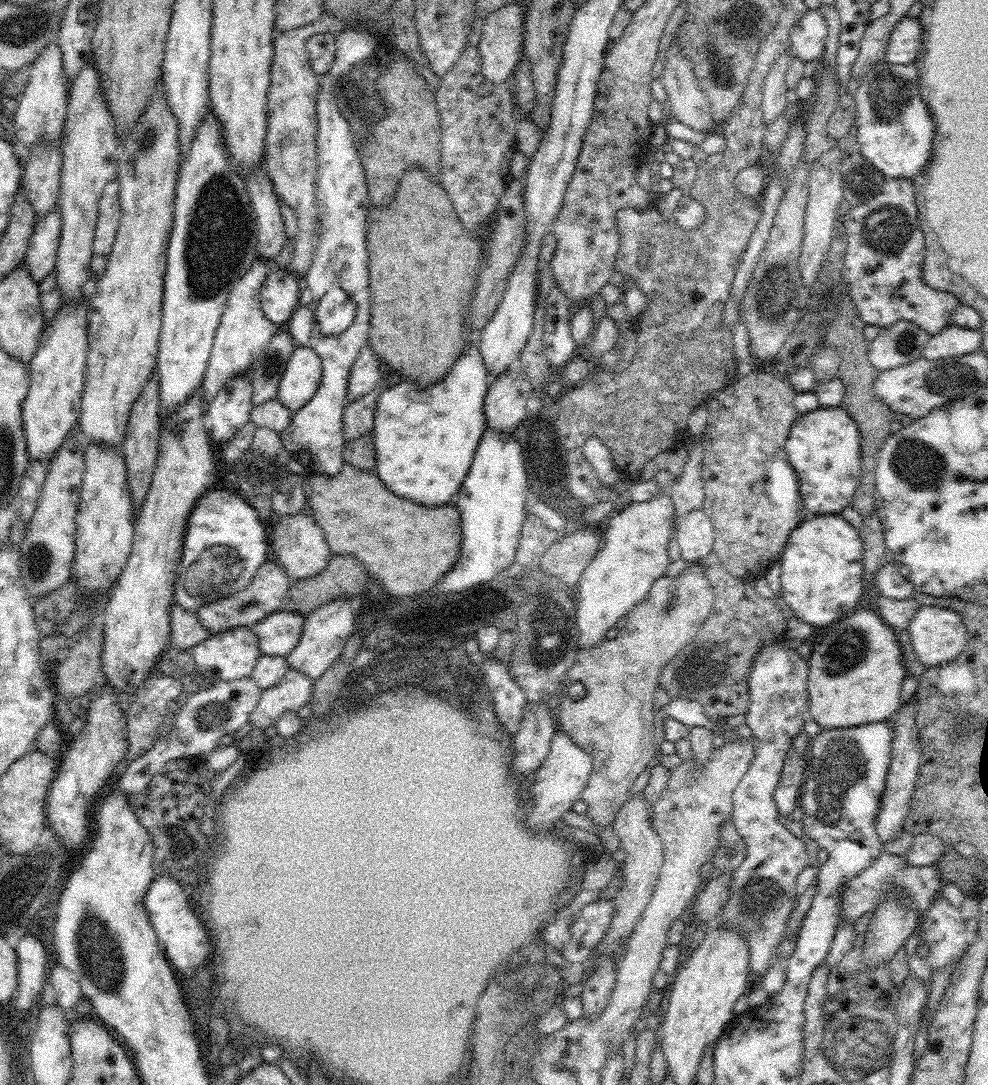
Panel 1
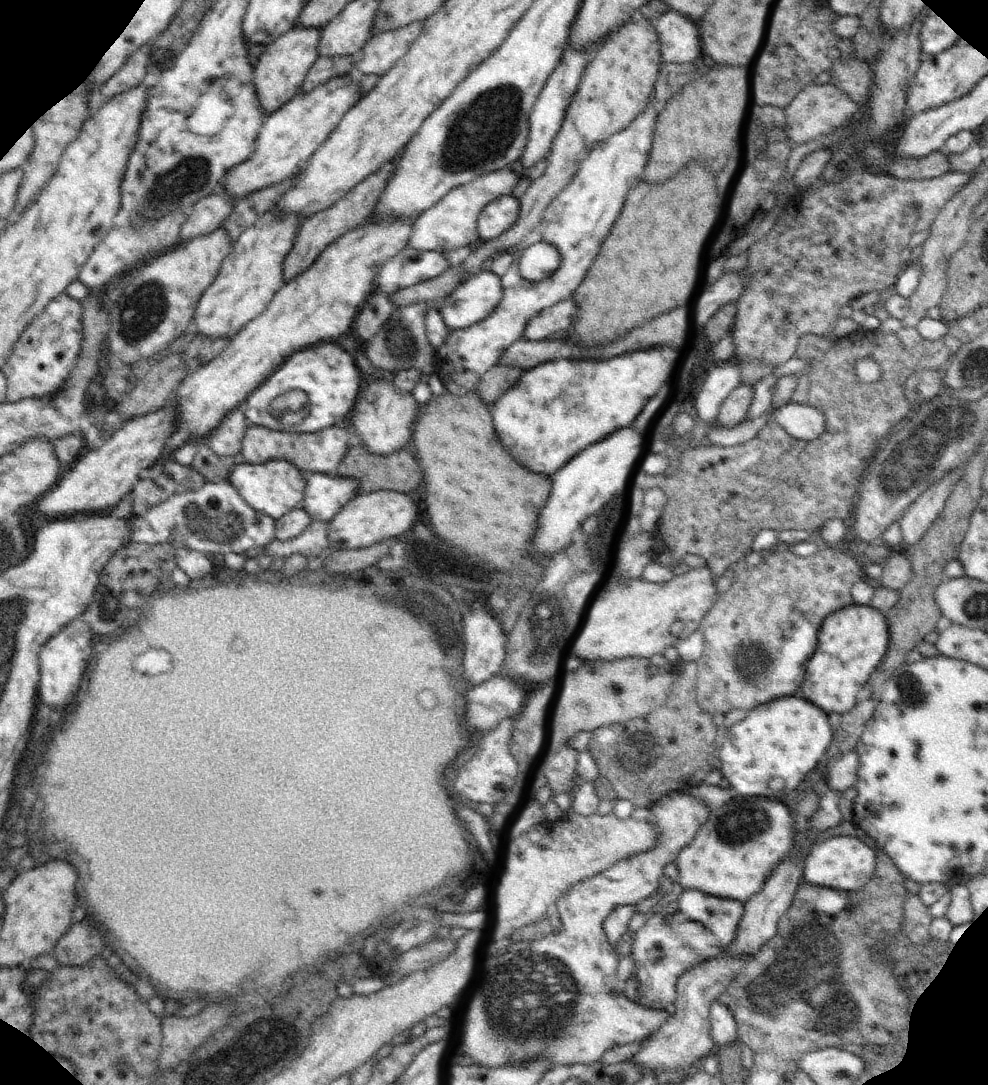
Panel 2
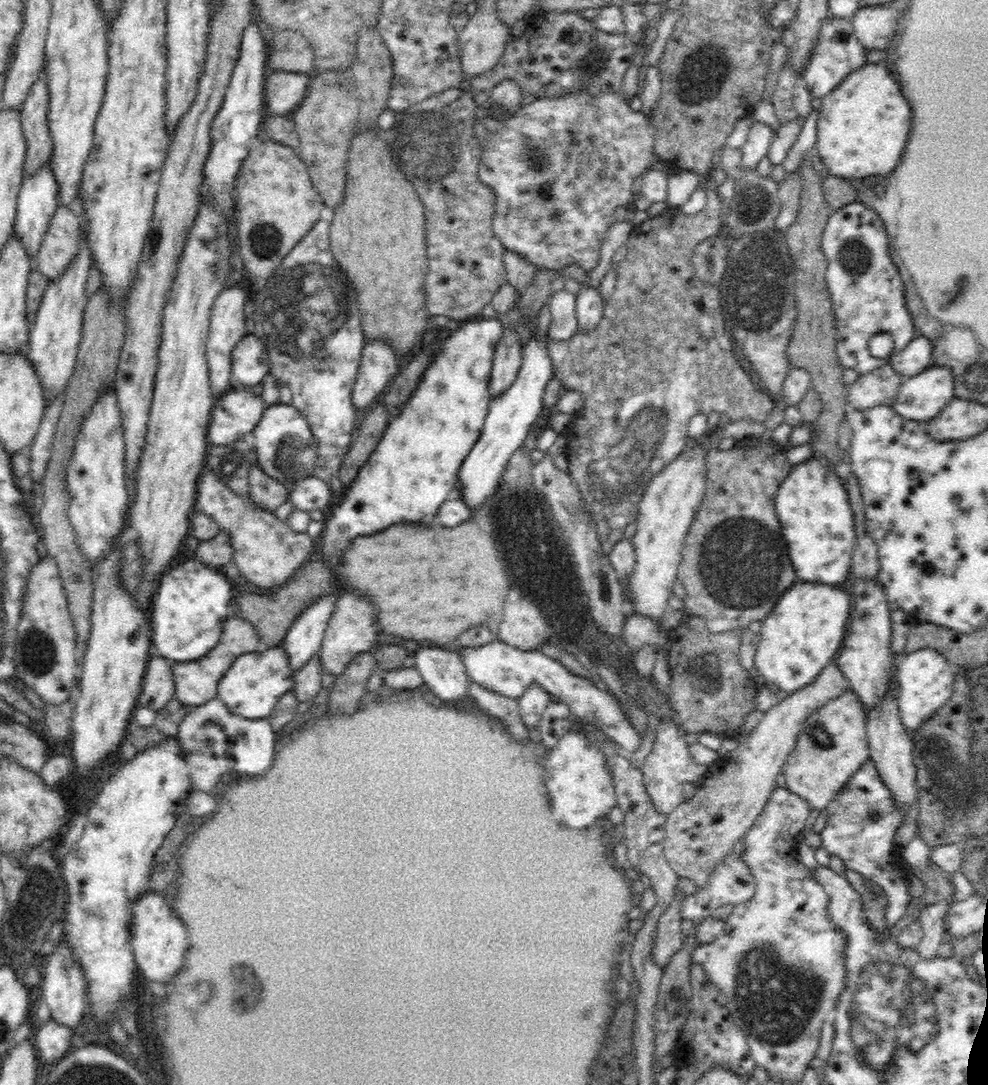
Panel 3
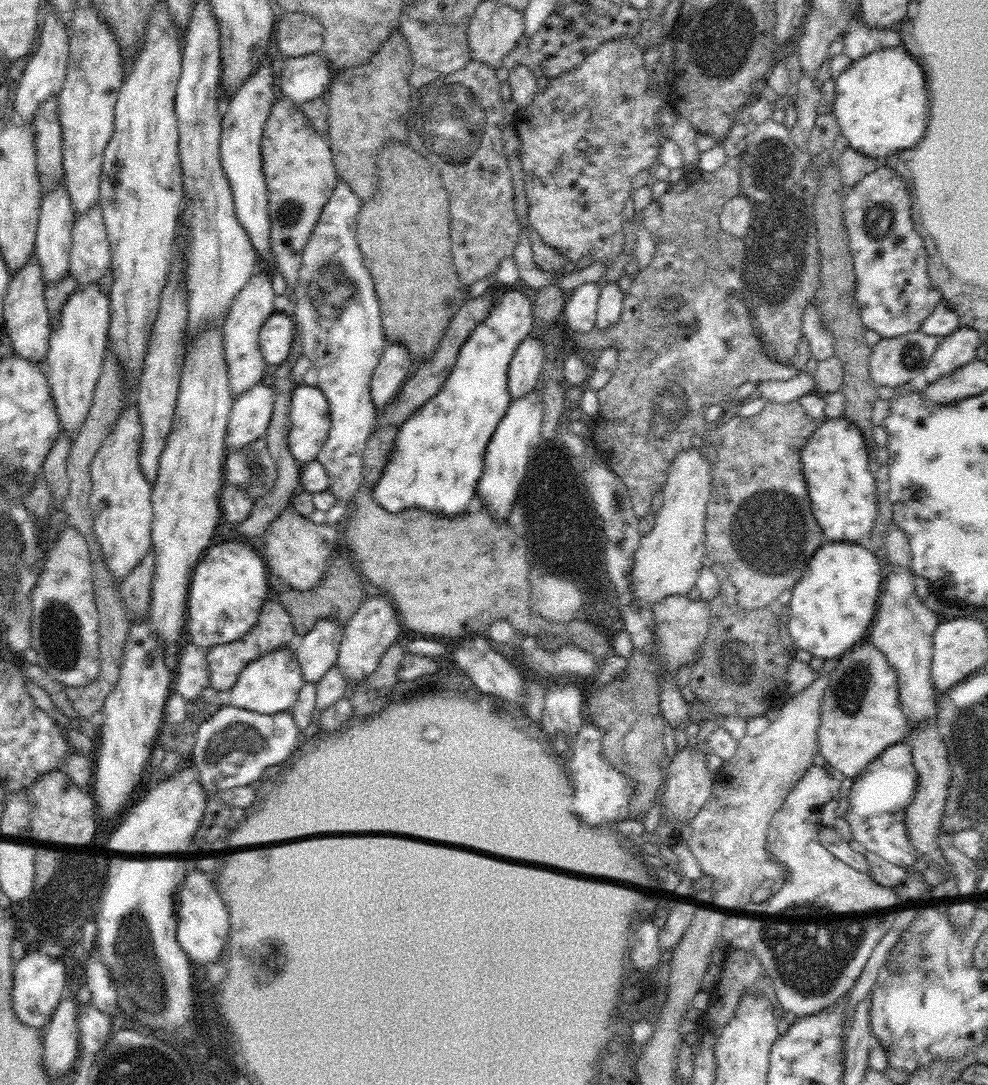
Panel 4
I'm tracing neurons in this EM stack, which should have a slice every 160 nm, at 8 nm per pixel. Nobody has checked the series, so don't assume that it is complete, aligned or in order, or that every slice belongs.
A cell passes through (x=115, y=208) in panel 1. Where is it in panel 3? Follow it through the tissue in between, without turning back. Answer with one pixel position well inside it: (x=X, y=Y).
(x=61, y=245)

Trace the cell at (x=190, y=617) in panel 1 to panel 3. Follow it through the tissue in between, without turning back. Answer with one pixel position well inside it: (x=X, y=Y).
(x=158, y=686)

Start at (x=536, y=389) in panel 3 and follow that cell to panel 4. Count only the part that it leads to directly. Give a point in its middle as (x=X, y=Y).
(x=506, y=462)

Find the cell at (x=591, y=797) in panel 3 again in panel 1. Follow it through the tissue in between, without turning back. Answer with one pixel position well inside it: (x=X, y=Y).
(x=559, y=784)

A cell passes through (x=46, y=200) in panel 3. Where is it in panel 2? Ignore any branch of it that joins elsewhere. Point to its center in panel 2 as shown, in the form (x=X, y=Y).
(x=346, y=35)

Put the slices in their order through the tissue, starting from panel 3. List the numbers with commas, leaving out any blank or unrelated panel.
3, 4, 2, 1

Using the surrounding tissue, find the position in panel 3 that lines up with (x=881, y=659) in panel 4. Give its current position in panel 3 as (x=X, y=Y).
(x=849, y=687)

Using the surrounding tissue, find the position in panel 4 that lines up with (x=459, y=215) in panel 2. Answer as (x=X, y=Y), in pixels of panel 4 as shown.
(x=246, y=359)

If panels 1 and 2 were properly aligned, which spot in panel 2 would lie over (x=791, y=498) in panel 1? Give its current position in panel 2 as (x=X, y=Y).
(x=794, y=664)

